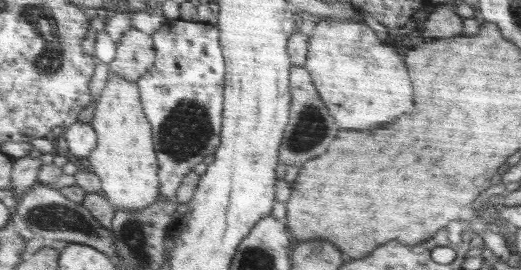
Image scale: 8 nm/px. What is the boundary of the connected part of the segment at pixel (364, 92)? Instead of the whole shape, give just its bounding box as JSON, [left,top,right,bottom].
[304,21,412,130]

